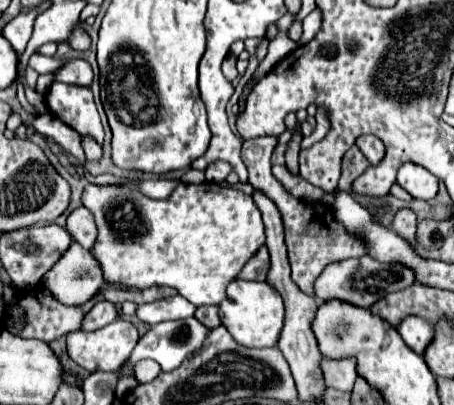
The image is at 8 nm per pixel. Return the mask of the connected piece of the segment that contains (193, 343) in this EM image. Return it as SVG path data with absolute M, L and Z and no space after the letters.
M196 317L180 319L180 321L164 321L154 325L134 347L130 355L130 363L134 365L138 359L154 359L162 371L172 371L180 367L180 363L202 349L206 341L208 329L196 321Z

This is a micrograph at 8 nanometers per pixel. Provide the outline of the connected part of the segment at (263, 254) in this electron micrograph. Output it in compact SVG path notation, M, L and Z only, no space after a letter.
M260 249L260 253L256 253L256 257L252 257L252 261L248 261L248 265L242 269L240 279L256 279L256 281L266 281L270 269L270 259L268 259L268 249Z

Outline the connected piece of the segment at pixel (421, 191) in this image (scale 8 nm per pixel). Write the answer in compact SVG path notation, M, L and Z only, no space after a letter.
M404 163L398 171L396 183L406 189L414 199L430 201L438 193L438 177L434 177L428 169L414 165L414 163Z

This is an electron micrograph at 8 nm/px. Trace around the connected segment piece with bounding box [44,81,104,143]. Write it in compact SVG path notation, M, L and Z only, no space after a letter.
M54 81L44 95L44 101L52 117L60 119L82 135L96 137L98 143L104 141L104 129L90 89Z

